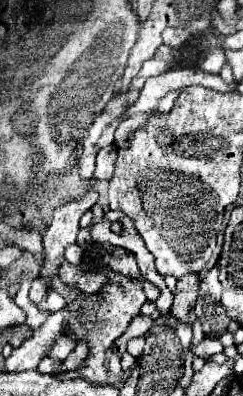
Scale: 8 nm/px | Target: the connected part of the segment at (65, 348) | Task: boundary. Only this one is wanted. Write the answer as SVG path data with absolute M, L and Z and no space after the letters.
M60 337L60 339L56 341L56 345L52 347L52 351L50 351L50 357L64 361L64 359L74 351L76 343L78 343L78 341L70 341L70 339L66 339L66 337Z

